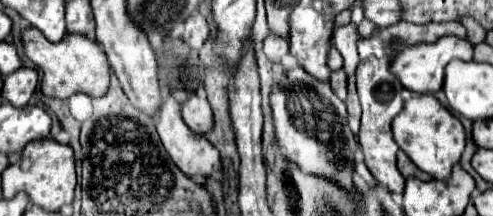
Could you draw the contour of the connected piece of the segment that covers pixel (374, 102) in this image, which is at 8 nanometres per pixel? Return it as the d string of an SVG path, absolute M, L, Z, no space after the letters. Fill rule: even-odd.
M400 22L388 28L380 28L376 30L370 38L362 38L358 44L358 52L360 52L360 64L356 68L356 84L358 84L358 96L360 96L360 104L362 104L362 124L360 124L360 134L358 134L358 142L362 146L364 152L364 162L368 166L368 170L372 172L372 176L376 178L378 184L386 186L390 192L404 192L404 178L396 168L396 152L398 146L394 146L394 138L392 138L392 130L390 130L390 122L392 118L402 110L402 84L398 82L398 78L390 72L390 40L398 38L404 44L416 44L416 42L436 42L442 36L460 36L466 38L466 28L460 22L444 22L444 24L410 24L410 22Z

